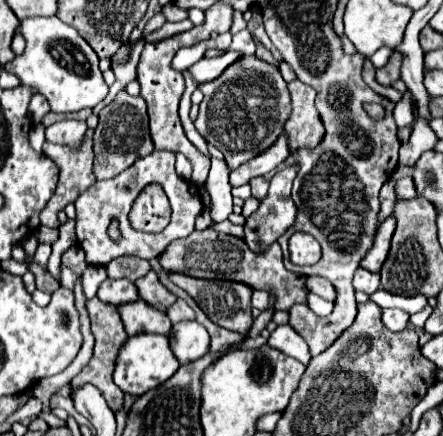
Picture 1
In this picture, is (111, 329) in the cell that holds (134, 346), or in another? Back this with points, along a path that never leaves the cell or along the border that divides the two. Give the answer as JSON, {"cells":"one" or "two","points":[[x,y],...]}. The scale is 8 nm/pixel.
{"cells":"two","points":[[125,393],[114,384],[112,374],[114,373],[118,352],[129,337]]}

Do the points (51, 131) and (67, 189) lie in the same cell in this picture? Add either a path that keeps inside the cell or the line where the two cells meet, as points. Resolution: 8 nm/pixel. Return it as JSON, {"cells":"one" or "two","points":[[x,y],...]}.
{"cells":"two","points":[[46,142],[52,144],[59,144],[68,148],[78,149],[84,143],[85,133],[87,132],[87,129]]}

